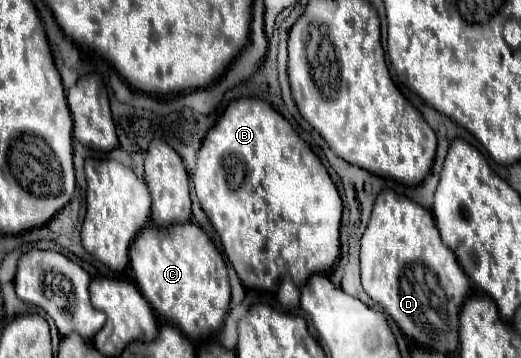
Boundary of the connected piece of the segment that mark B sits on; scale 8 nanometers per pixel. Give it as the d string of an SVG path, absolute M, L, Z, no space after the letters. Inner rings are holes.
M240 98L232 102L218 124L208 130L196 158L194 192L222 240L226 258L248 288L276 290L286 272L296 286L304 286L308 276L330 270L340 256L342 200L338 188L292 124L264 100Z

